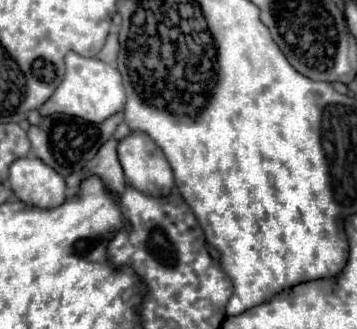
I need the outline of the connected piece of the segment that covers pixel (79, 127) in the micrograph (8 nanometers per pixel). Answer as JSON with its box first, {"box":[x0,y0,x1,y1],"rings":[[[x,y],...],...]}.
{"box":[27,113,123,177],"rings":[[[115,113],[113,117],[109,117],[107,121],[103,121],[99,125],[87,123],[87,121],[71,117],[71,115],[47,115],[41,119],[39,125],[31,125],[27,131],[29,141],[31,141],[31,155],[43,159],[49,167],[59,171],[59,175],[67,177],[69,173],[79,171],[91,159],[91,153],[95,157],[99,147],[107,139],[111,139],[113,131],[117,129],[117,125],[121,121],[123,121],[123,113]]]}

